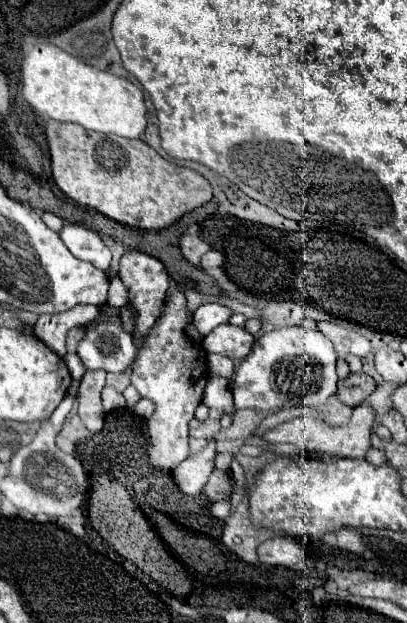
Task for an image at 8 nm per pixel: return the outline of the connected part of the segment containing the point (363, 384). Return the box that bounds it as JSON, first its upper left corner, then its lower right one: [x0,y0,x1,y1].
[336,372,376,406]

